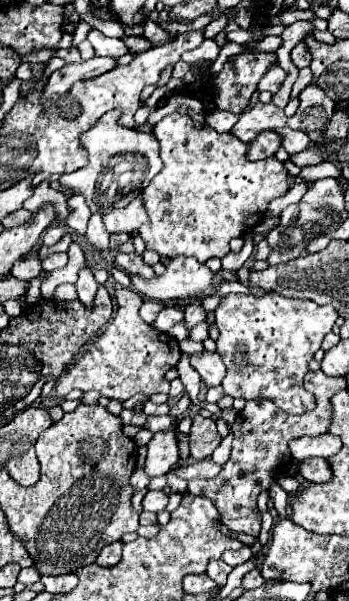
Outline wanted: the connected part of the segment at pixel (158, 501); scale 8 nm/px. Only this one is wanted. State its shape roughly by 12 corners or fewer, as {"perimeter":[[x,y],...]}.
{"perimeter":[[150,490],[142,506],[148,512],[162,512],[168,506],[164,490]]}

